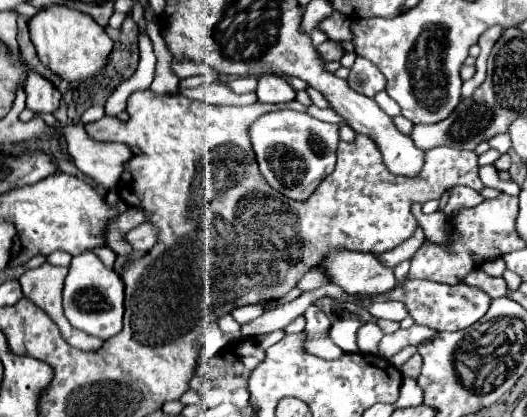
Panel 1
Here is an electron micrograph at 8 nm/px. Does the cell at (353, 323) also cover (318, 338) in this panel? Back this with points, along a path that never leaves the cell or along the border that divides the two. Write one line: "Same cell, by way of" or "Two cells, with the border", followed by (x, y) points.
Two cells, with the border (332, 325), (330, 331), (328, 331), (329, 336), (333, 339), (333, 342), (337, 346), (339, 346), (341, 350), (343, 350), (344, 353)

